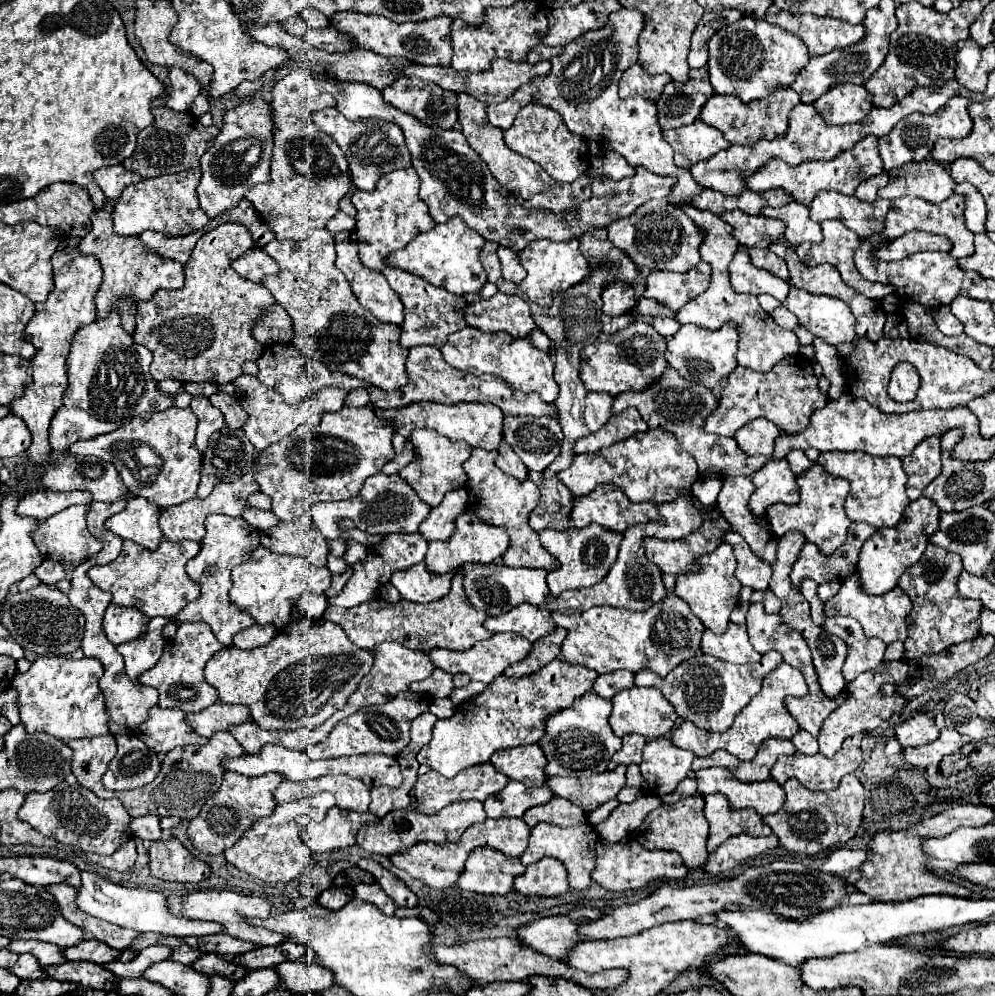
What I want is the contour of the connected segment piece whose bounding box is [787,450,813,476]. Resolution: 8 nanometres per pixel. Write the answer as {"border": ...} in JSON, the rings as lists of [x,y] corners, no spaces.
{"border":[[[799,450],[789,452],[787,462],[791,464],[791,470],[793,470],[797,476],[799,476],[799,474],[803,474],[803,470],[807,470],[807,466],[811,466],[811,464],[813,464],[813,462],[805,456],[805,452],[799,452]]]}

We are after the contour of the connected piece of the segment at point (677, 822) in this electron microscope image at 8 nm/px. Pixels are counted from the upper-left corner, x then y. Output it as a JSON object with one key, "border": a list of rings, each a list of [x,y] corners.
{"border":[[[693,794],[693,796],[685,796],[681,798],[677,804],[669,804],[669,806],[659,806],[655,810],[651,810],[645,820],[641,822],[639,830],[633,834],[635,840],[647,848],[647,850],[675,850],[681,854],[685,866],[691,868],[701,868],[703,862],[707,860],[707,820],[703,816],[703,796],[701,794]]]}

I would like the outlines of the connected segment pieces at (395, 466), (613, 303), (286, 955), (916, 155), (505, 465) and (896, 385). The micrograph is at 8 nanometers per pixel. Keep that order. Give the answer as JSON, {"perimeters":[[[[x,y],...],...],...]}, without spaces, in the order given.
{"perimeters":[[[[397,434],[393,438],[393,444],[395,444],[395,458],[391,462],[387,462],[387,466],[383,466],[381,472],[385,472],[385,474],[397,474],[413,458],[413,446],[411,446],[409,438],[403,438],[403,436]]],[[[627,282],[607,284],[601,292],[601,300],[603,300],[603,314],[607,316],[627,314],[627,310],[631,310],[637,304],[635,290]]],[[[283,942],[283,944],[275,944],[275,946],[261,946],[255,948],[247,954],[235,956],[231,962],[245,966],[247,970],[261,970],[261,968],[275,968],[285,960],[299,960],[305,954],[307,946],[303,944],[295,944],[295,942]]],[[[953,96],[947,106],[943,106],[943,110],[937,110],[935,114],[911,114],[907,118],[903,118],[893,130],[891,134],[887,136],[881,136],[879,138],[879,150],[881,150],[881,158],[883,158],[883,164],[885,164],[885,170],[891,170],[891,168],[899,168],[907,162],[913,162],[913,160],[925,160],[935,144],[935,140],[939,138],[965,138],[971,128],[973,128],[973,122],[971,122],[971,116],[967,112],[967,108],[971,106],[971,100],[963,98],[963,96]]],[[[501,442],[499,450],[497,450],[497,458],[495,458],[495,464],[501,472],[517,478],[517,480],[527,480],[529,478],[529,470],[525,468],[525,464],[521,462],[521,458],[511,450],[511,446],[507,442]]],[[[901,362],[899,366],[895,366],[895,370],[891,372],[891,382],[889,382],[889,396],[895,400],[895,402],[909,402],[915,398],[917,394],[917,388],[919,388],[919,374],[917,370],[907,364],[907,362]]]]}

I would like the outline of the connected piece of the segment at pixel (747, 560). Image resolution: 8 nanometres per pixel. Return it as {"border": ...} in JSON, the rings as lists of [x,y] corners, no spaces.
{"border":[[[729,532],[725,534],[725,540],[733,546],[733,554],[737,558],[737,570],[735,570],[737,580],[753,590],[767,590],[771,580],[771,566],[761,562],[739,534]]]}

